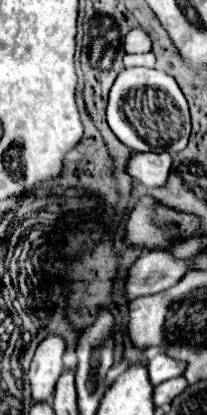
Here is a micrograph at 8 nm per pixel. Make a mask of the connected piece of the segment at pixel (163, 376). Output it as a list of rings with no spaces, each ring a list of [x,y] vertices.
[[[156,354],[152,358],[148,358],[148,378],[152,380],[154,386],[158,386],[160,382],[166,382],[170,378],[176,378],[176,376],[182,376],[186,364],[180,362],[180,360],[174,360],[174,358],[168,358],[166,354]]]

